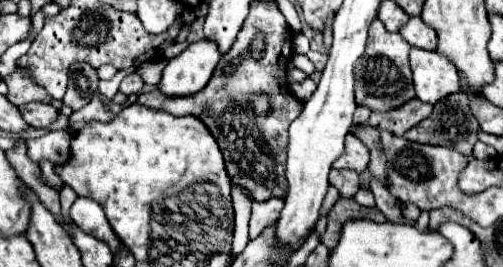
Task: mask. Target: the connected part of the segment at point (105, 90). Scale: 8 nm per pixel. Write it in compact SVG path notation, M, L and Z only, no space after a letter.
M118 71L110 81L100 81L98 85L98 91L100 95L106 99L106 101L112 101L112 97L118 93L118 87L120 87L120 81L128 75L130 71Z

